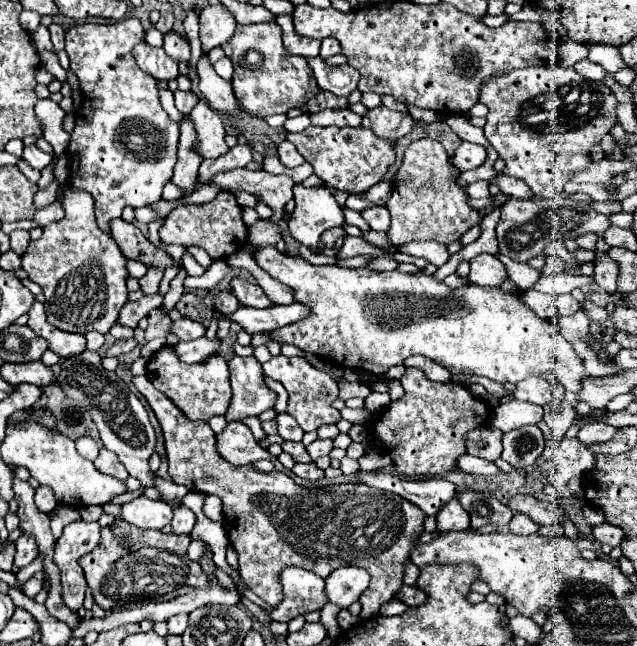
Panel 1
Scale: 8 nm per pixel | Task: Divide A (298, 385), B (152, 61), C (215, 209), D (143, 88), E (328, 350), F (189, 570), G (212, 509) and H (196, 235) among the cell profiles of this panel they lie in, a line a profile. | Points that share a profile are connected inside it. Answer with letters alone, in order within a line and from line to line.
A
B
C H
D
E
F
G

